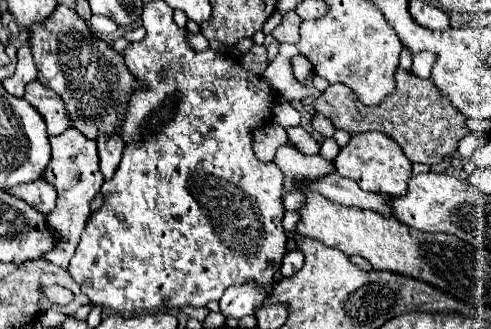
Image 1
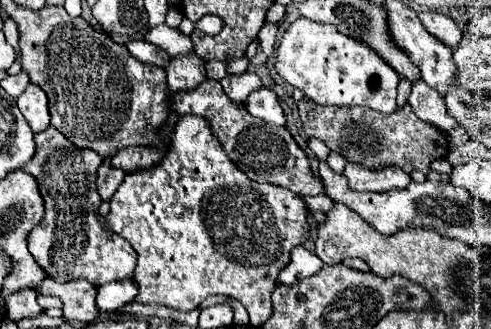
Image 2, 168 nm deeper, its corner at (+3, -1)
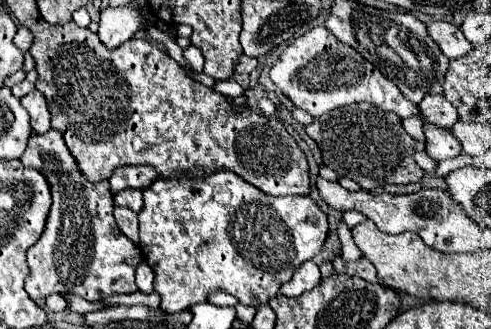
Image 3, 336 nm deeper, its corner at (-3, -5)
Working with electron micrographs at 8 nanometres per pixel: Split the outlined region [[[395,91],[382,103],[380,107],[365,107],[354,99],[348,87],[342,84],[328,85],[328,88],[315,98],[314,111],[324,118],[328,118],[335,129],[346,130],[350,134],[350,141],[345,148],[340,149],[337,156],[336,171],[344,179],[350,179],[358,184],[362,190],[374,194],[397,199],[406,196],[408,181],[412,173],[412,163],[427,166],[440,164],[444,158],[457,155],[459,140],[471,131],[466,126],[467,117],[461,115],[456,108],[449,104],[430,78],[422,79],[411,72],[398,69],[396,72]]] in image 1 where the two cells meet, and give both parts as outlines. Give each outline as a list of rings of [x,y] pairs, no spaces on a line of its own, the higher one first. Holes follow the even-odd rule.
[[[402,69],[397,70],[395,77],[397,87],[380,107],[365,107],[354,99],[348,87],[332,84],[315,98],[314,111],[328,118],[335,129],[346,130],[350,136],[371,131],[389,136],[413,163],[431,167],[457,155],[459,140],[471,132],[466,126],[467,117],[449,104],[430,78],[422,79]]]
[[[380,132],[355,134],[337,156],[336,171],[344,179],[350,179],[362,190],[397,199],[406,196],[412,163],[395,140]]]

